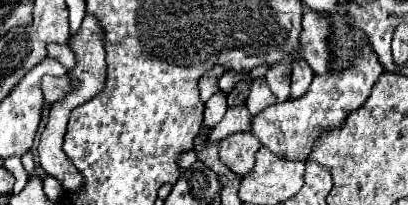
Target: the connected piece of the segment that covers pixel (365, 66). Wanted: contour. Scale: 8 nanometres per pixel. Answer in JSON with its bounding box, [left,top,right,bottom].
[251,44,385,162]

